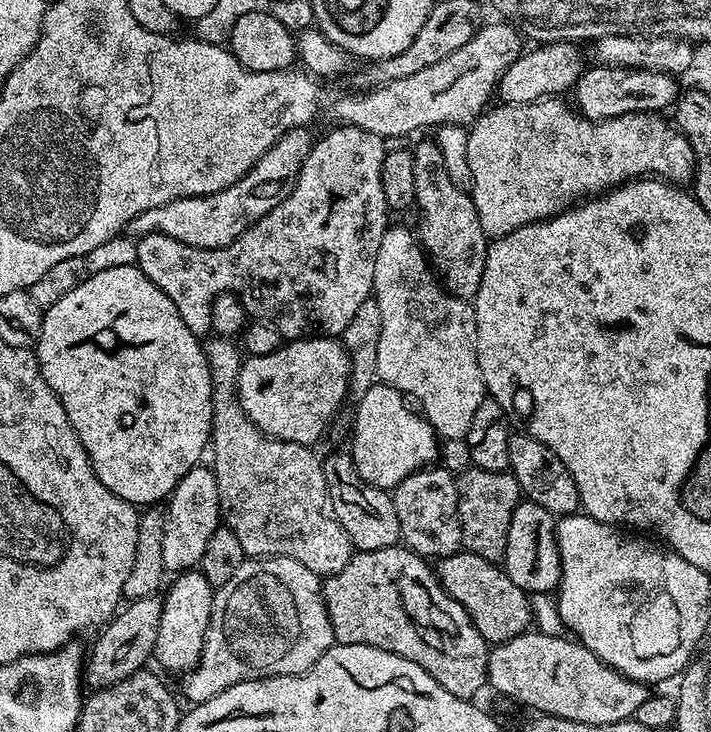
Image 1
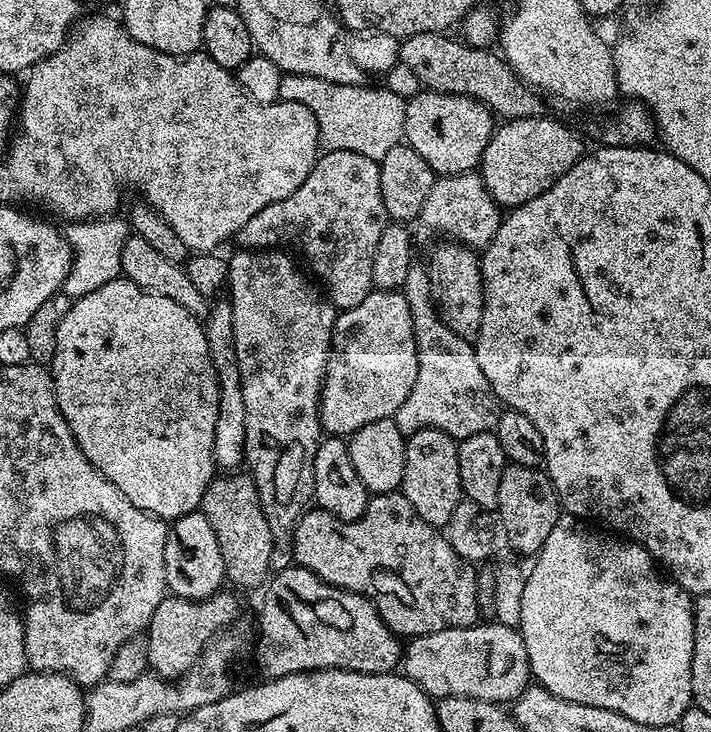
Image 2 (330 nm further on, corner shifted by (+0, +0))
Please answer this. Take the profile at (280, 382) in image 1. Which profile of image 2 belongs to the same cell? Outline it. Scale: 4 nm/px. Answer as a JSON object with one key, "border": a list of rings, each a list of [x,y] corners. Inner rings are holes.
{"border":[[[403,291],[368,293],[358,306],[343,309],[337,315],[332,328],[332,348],[324,371],[324,385],[320,387],[320,426],[328,436],[347,438],[352,433],[370,426],[370,422],[391,420],[406,402],[414,382],[418,378],[418,350],[414,338],[414,326],[410,318],[410,306]]]}

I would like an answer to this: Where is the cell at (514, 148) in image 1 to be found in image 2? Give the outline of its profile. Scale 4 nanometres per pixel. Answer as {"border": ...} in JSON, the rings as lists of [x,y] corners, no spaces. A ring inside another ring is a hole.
{"border":[[[475,171],[460,172],[457,176],[440,176],[436,184],[430,190],[426,202],[422,206],[418,217],[418,224],[424,228],[429,228],[432,232],[441,232],[441,237],[457,244],[466,244],[473,250],[483,250],[488,247],[488,243],[494,238],[494,234],[500,228],[502,219],[502,209],[488,192],[484,179]]]}

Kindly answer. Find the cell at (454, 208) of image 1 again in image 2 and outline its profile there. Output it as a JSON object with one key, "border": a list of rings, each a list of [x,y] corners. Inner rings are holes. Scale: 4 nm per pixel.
{"border":[[[440,242],[426,261],[432,302],[440,324],[446,330],[458,334],[458,338],[475,342],[482,330],[482,310],[484,309],[484,279],[480,269],[480,256],[466,244]]]}

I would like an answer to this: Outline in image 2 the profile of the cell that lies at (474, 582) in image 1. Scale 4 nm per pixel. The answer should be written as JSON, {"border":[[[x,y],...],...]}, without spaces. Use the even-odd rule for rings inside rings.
{"border":[[[403,491],[381,492],[373,495],[369,499],[368,509],[356,520],[339,520],[338,517],[331,516],[329,512],[323,510],[312,511],[305,511],[290,537],[292,552],[296,555],[295,563],[301,568],[309,568],[315,576],[322,578],[327,584],[333,584],[339,588],[357,592],[359,596],[364,596],[367,600],[372,601],[372,604],[376,608],[376,613],[384,619],[386,626],[391,632],[396,633],[401,638],[415,638],[417,636],[425,636],[428,632],[437,632],[438,630],[446,630],[447,628],[470,628],[473,624],[477,623],[480,616],[478,594],[476,593],[477,569],[469,564],[467,560],[460,559],[458,554],[454,554],[447,535],[443,531],[431,528],[422,518],[418,518],[414,506],[410,506],[410,502],[404,497]],[[392,527],[396,527],[396,532],[391,532]]]}

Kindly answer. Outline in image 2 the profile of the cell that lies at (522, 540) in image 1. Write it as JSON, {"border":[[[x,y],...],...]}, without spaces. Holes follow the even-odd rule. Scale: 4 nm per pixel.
{"border":[[[509,463],[502,474],[502,482],[498,485],[496,512],[503,539],[504,536],[508,539],[509,546],[518,555],[532,558],[542,550],[546,538],[550,538],[550,530],[554,530],[562,514],[562,505],[552,488],[552,480],[547,471]]]}

